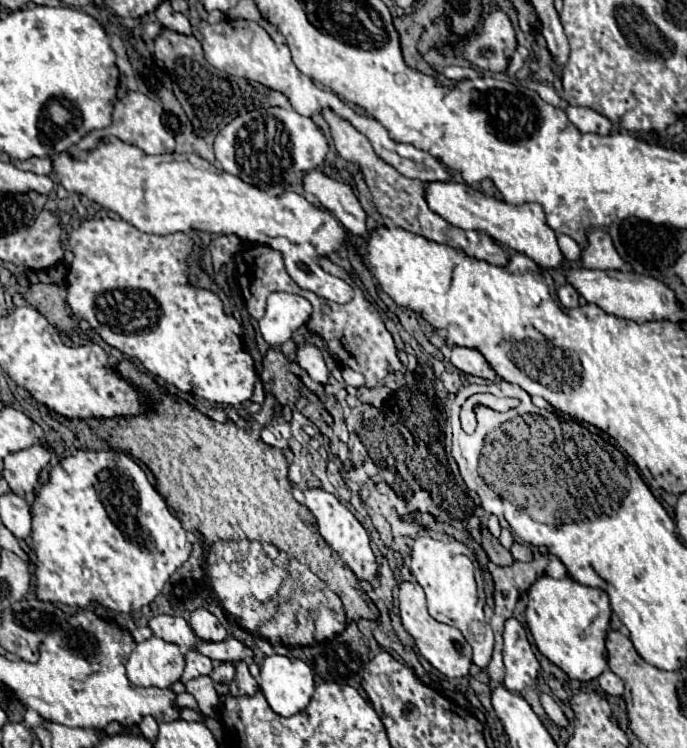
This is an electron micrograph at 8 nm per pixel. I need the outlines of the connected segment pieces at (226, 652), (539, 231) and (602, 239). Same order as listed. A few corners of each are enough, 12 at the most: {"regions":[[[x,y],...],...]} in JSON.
{"regions":[[[238,639],[198,641],[196,651],[212,661],[236,663],[254,659],[254,651]],[[428,183],[428,207],[542,269],[564,267],[540,205],[464,183]],[[594,229],[582,251],[586,269],[624,269],[610,235]]]}

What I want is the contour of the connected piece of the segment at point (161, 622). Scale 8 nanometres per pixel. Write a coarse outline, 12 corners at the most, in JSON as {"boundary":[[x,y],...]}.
{"boundary":[[154,617],[152,633],[178,647],[194,649],[196,635],[182,617]]}

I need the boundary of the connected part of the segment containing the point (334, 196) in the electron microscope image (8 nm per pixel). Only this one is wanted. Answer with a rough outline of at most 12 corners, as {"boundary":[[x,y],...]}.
{"boundary":[[322,171],[302,179],[352,235],[366,233],[366,213],[350,185]]}

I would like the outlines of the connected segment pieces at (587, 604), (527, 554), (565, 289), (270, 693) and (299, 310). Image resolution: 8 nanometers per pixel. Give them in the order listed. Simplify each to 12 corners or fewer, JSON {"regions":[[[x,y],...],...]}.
{"regions":[[[570,577],[528,589],[538,651],[570,679],[608,669],[608,595]],[[514,543],[510,553],[516,561],[530,561],[528,545]],[[570,283],[558,287],[558,297],[566,307],[580,305],[580,295]],[[270,655],[260,691],[290,717],[310,703],[314,675],[300,659]],[[272,293],[260,333],[272,347],[284,345],[312,313],[290,293]]]}

